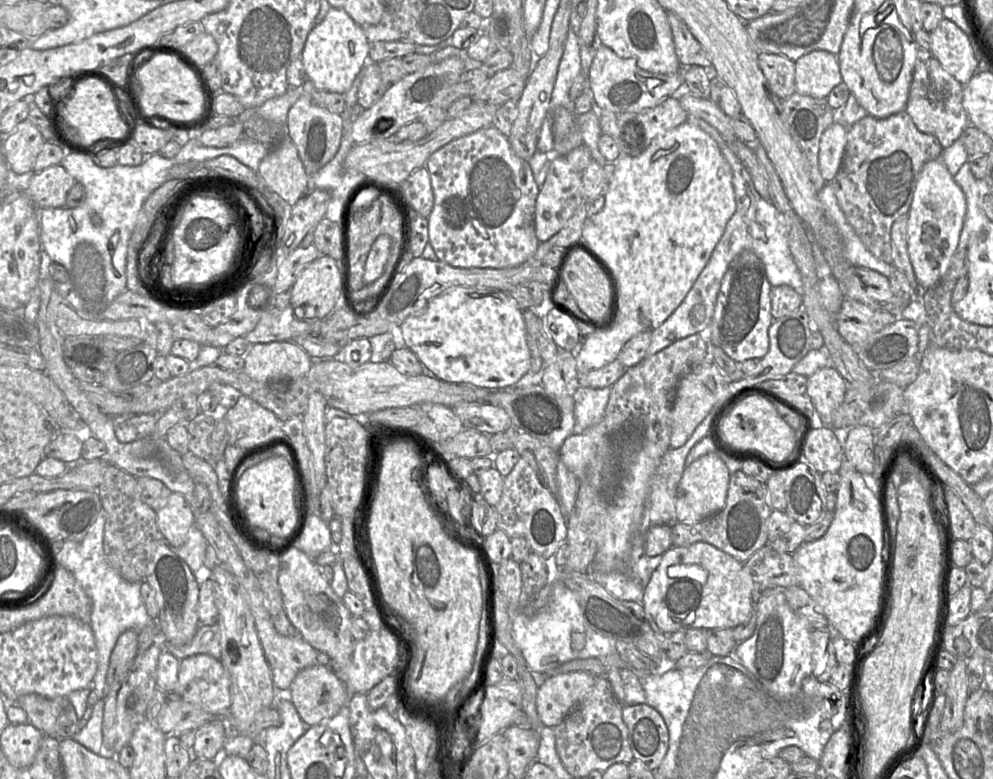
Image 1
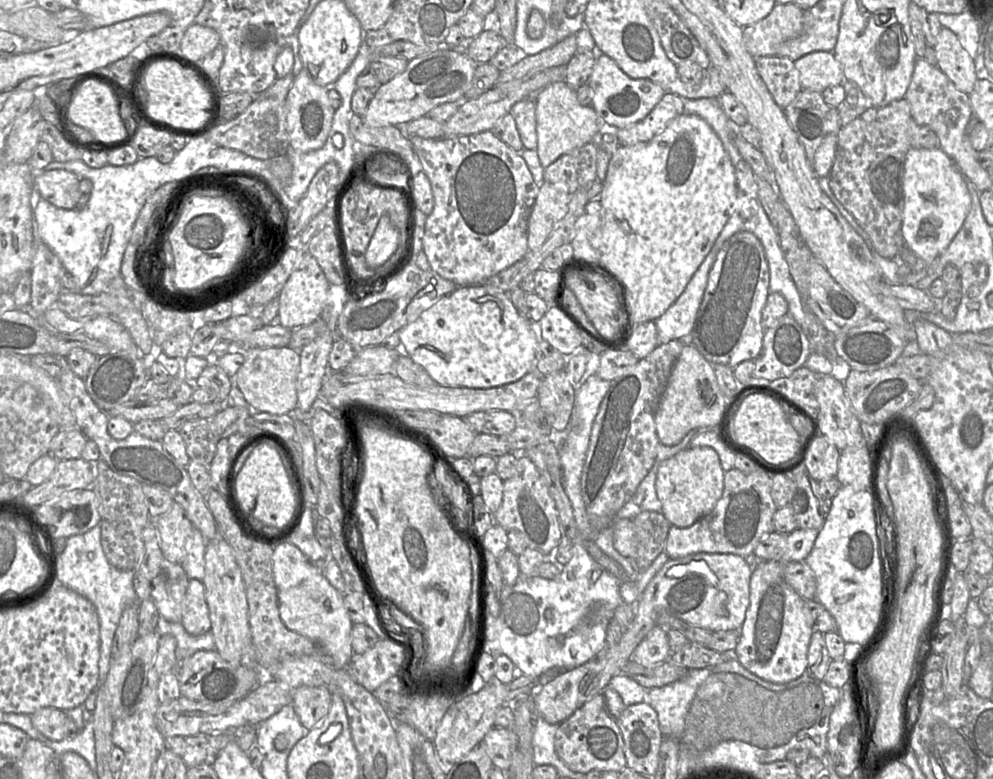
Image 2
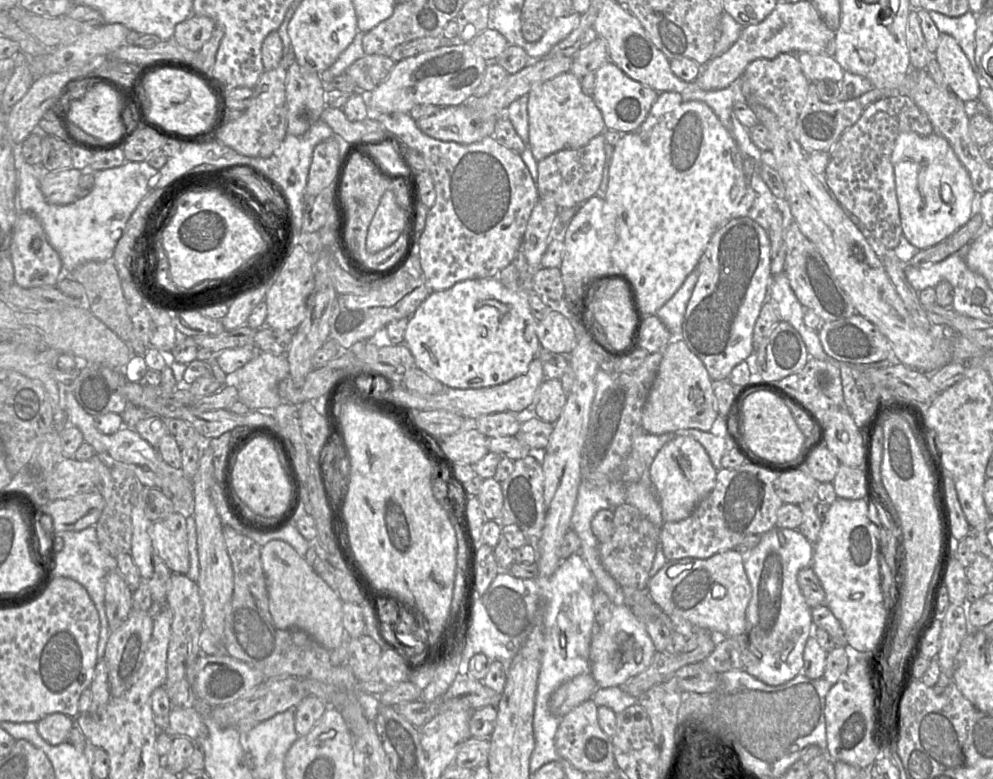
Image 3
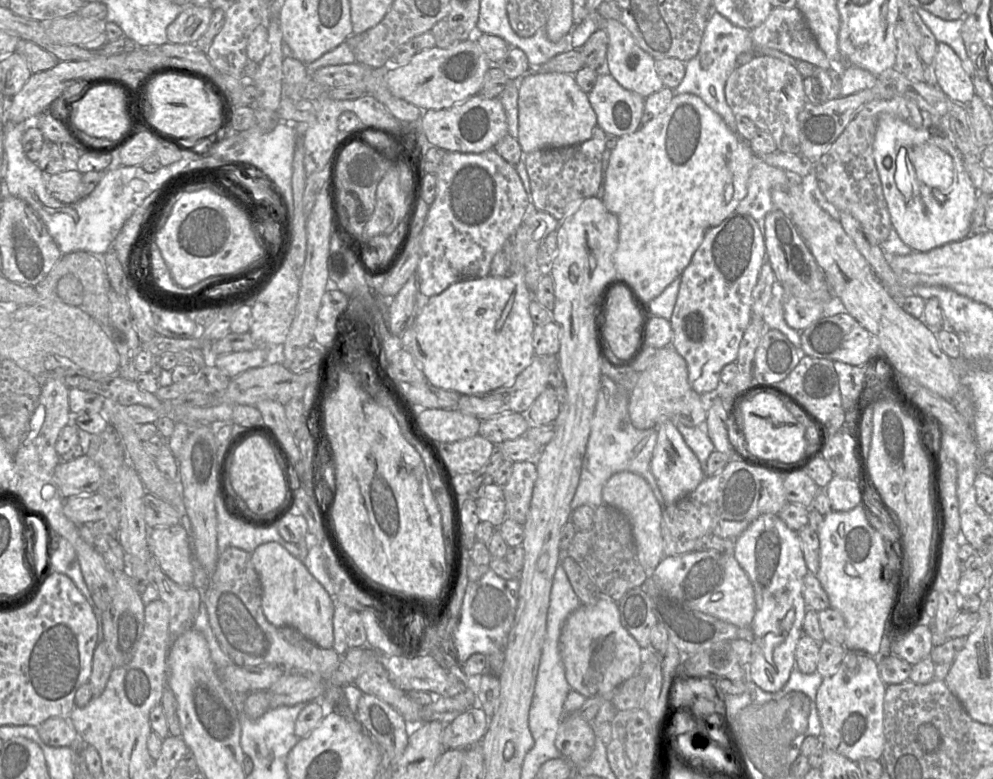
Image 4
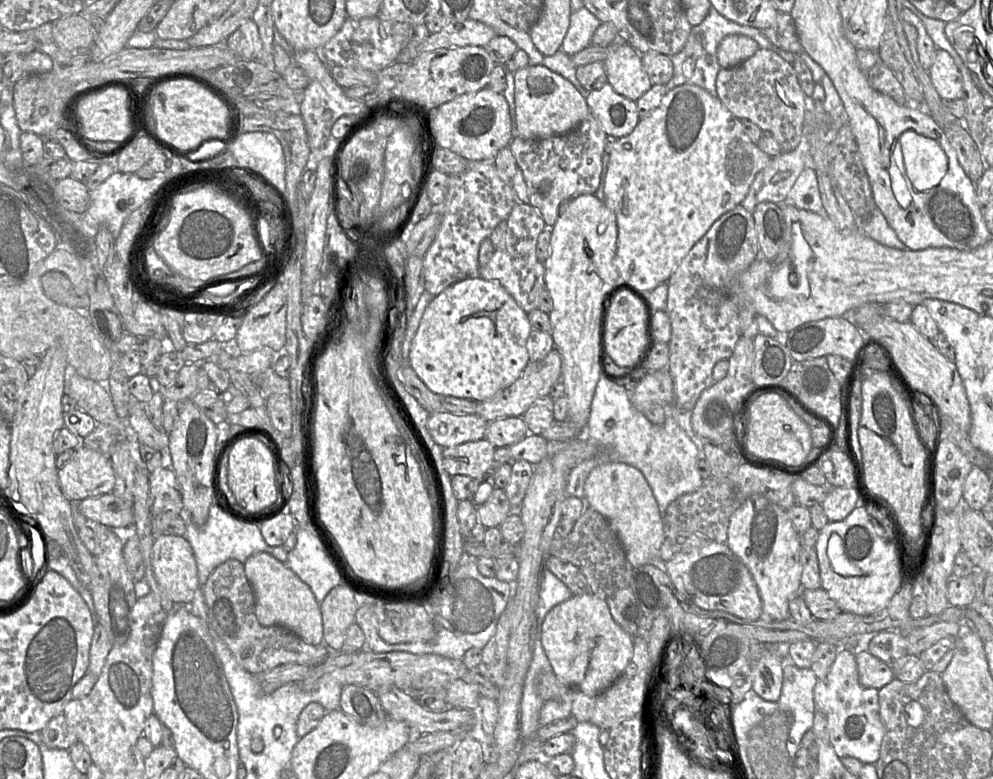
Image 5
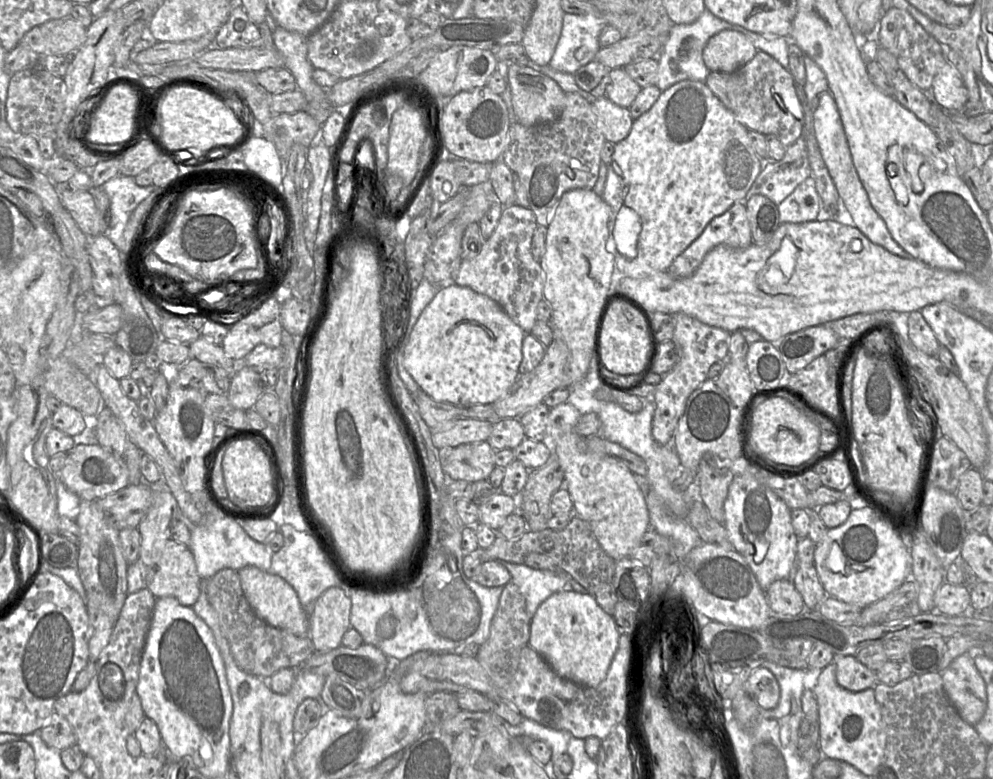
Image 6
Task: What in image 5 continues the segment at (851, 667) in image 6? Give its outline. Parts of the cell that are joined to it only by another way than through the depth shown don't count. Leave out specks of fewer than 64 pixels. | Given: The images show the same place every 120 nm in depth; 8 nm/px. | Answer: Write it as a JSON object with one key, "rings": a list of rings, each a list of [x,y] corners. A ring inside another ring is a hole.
{"rings":[[[862,634],[856,638],[844,638],[849,640],[851,649],[856,658],[859,683],[867,688],[881,689],[895,677],[890,666],[882,660],[870,654],[868,642],[875,634]]]}

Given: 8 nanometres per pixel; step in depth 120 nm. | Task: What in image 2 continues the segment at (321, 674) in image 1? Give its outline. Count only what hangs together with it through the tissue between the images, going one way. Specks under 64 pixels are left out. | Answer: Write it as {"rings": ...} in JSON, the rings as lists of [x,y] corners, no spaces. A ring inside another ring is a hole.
{"rings":[[[300,686],[292,691],[292,706],[304,728],[310,730],[324,720],[331,696],[326,687]]]}

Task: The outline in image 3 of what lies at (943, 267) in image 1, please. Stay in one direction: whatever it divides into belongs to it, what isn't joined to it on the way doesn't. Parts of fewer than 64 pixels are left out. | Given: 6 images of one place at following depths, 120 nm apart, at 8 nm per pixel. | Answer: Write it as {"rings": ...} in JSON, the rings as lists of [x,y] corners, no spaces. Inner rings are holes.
{"rings":[[[935,132],[929,136],[901,133],[895,141],[891,163],[902,233],[919,250],[946,240],[974,214],[977,194],[969,173],[943,136]]]}

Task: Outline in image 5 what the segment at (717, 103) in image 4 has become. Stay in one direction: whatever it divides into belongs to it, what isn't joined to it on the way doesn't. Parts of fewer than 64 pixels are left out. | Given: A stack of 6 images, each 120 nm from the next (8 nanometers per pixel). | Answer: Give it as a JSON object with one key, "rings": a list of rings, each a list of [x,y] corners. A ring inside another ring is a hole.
{"rings":[[[711,6],[704,20],[700,24],[692,27],[684,48],[679,53],[669,56],[673,63],[674,71],[672,78],[665,84],[666,89],[669,91],[677,86],[687,83],[700,86],[712,96],[716,96],[716,77],[721,69],[716,56],[717,47],[724,37],[732,34],[748,36],[758,44],[759,48],[775,52],[790,64],[794,61],[795,54],[776,47],[761,33],[761,30],[750,26],[742,26],[730,21],[719,14],[717,10]],[[688,58],[694,59],[693,62],[695,64],[693,74],[690,77],[686,77],[683,73],[683,64]]]}

